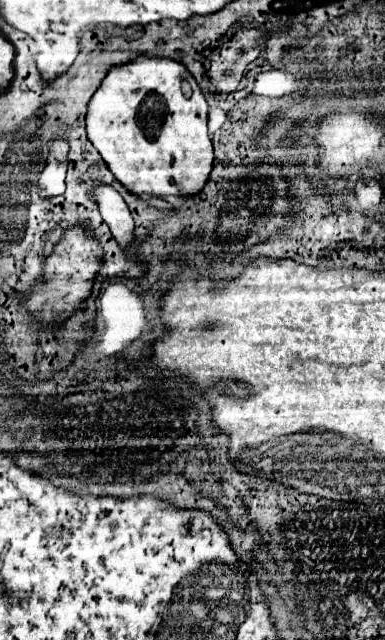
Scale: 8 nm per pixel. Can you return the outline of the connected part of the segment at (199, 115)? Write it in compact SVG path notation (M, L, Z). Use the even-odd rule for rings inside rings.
M138 56L130 64L114 66L90 100L86 130L88 140L96 146L114 178L136 196L194 196L204 190L210 178L214 152L208 134L208 104L196 80L180 62Z

